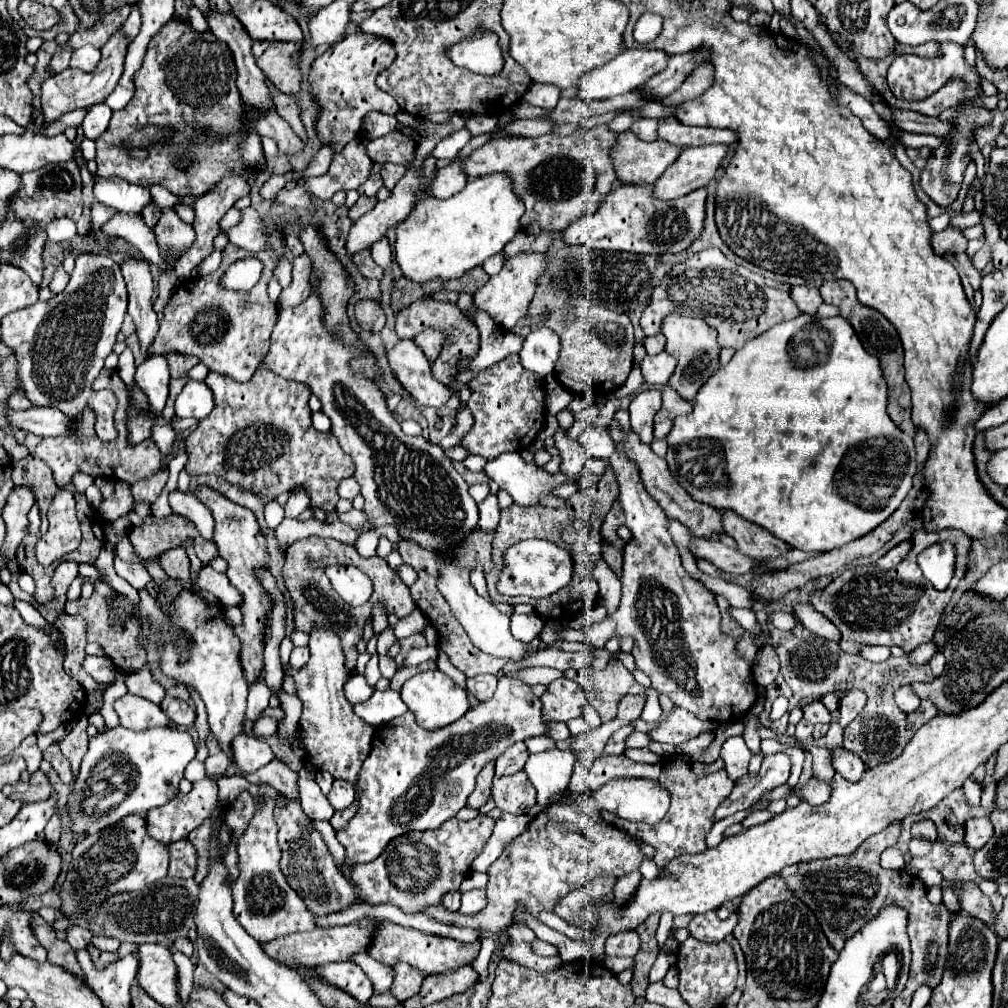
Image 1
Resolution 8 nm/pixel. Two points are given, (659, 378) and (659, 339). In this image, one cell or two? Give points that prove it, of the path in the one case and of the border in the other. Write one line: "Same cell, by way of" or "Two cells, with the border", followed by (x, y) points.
Two cells, with the border (646, 353), (649, 353), (650, 355), (655, 355), (665, 351)

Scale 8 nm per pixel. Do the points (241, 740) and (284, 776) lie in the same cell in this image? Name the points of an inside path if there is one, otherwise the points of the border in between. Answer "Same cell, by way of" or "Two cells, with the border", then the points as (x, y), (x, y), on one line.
Two cells, with the border (232, 762), (239, 768), (241, 774), (251, 774), (259, 768), (266, 766), (274, 757)

